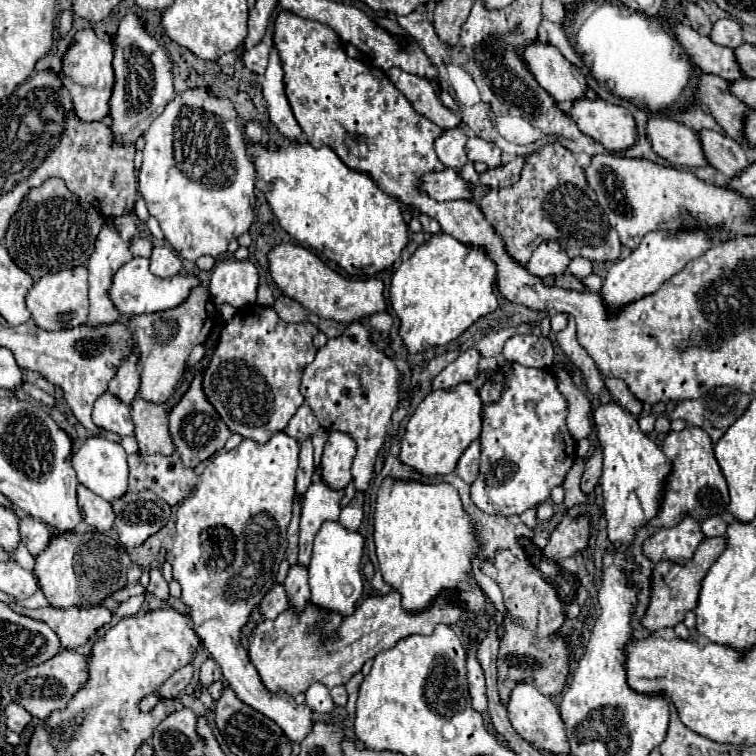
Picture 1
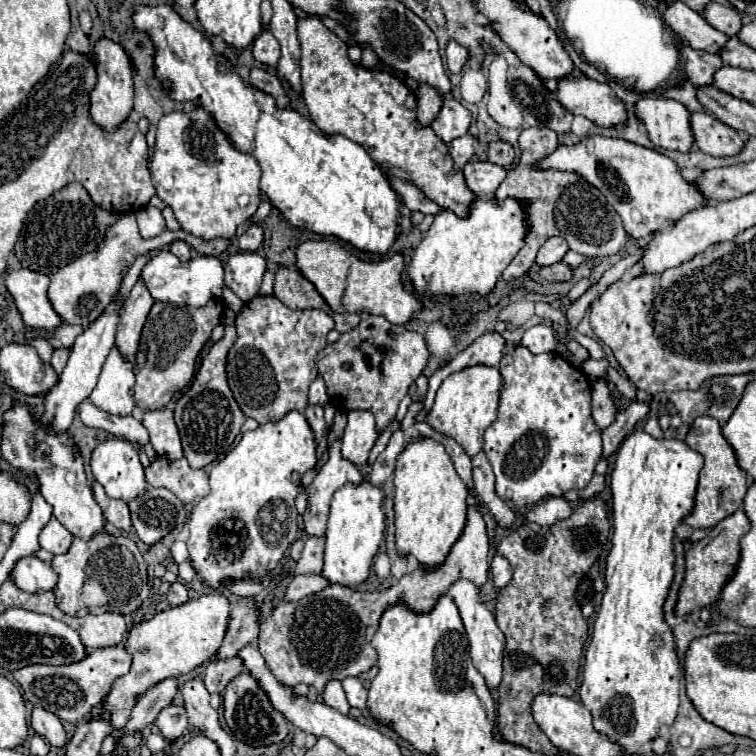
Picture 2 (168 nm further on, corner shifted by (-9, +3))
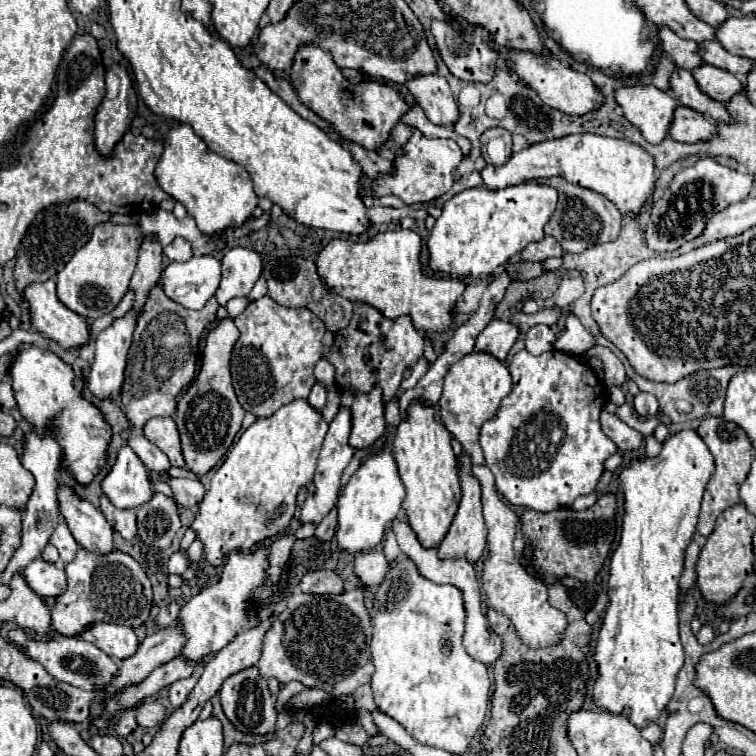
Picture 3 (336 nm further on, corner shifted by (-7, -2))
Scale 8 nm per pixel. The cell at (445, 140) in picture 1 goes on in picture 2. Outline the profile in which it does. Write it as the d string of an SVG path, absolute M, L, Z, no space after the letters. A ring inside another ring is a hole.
M444 96L444 106L430 126L436 132L436 136L448 144L456 138L466 136L470 122L472 122L472 114L460 102L452 96Z

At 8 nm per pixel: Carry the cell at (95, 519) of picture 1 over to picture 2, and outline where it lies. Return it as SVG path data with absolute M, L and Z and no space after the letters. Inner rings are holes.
M92 482L92 492L94 492L94 500L98 502L98 506L102 508L104 518L114 524L120 530L130 530L132 522L130 522L130 512L128 512L128 504L124 500L114 500L108 498L104 488L98 482Z

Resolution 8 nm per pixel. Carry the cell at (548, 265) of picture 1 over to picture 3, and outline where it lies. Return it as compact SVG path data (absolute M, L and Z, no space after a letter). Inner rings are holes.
M546 235L544 239L540 239L536 243L528 243L520 251L520 257L524 261L538 261L540 263L540 261L544 261L548 257L562 257L562 249L560 249L560 243L554 237Z

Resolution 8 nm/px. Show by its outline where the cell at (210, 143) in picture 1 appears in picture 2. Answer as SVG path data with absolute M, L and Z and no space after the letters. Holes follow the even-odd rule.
M196 108L192 112L170 112L160 118L156 128L156 144L152 154L152 184L156 188L156 196L174 210L174 216L180 228L200 240L214 240L214 238L228 238L232 240L238 226L250 220L250 216L258 210L260 198L260 166L254 156L244 154L234 148L232 140L226 132L222 132L212 114L204 108Z

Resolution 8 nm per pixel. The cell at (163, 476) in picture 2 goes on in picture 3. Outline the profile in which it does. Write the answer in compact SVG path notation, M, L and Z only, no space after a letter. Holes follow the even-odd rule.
M170 479L168 485L174 491L174 499L184 507L190 509L204 497L204 485L198 479Z

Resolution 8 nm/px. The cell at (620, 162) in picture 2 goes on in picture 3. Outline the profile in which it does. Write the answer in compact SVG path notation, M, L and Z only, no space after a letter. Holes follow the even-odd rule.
M592 133L566 135L562 139L532 143L512 153L512 157L500 167L486 165L480 175L488 189L504 189L508 185L518 185L532 179L548 179L560 175L574 185L602 193L620 209L620 213L638 211L642 205L646 205L656 181L654 159L642 147L626 139L612 139Z

